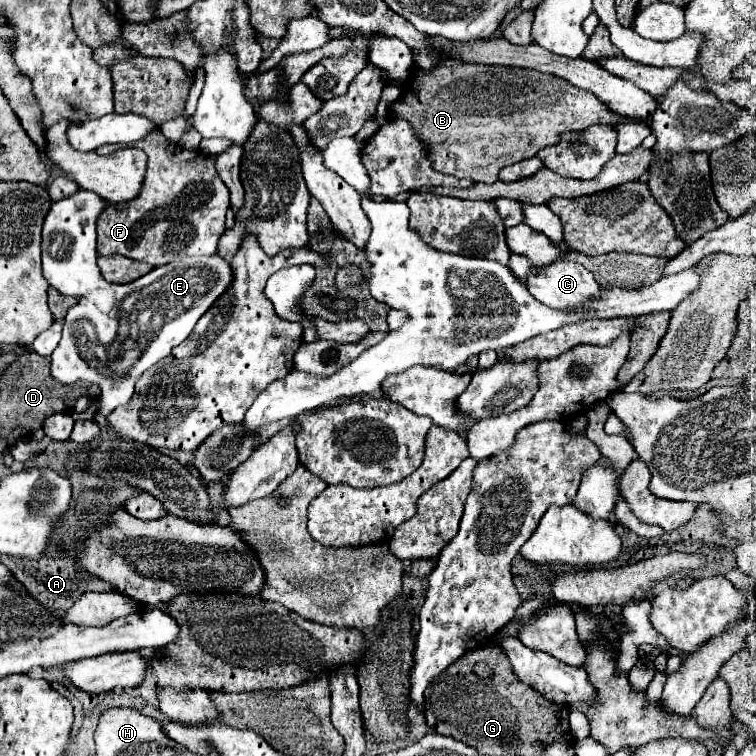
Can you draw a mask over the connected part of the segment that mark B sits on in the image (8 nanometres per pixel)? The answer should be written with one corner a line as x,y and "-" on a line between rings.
443,61
431,73
417,73
411,81
411,87
405,89
403,97
389,105
389,111
395,119
405,119
413,125
417,135
427,141
433,167
445,175
455,175
457,179
469,177
483,183
495,183
499,169
513,165
517,161
535,157
537,151
557,145
563,133
579,133
591,125
619,125
637,121
631,117
615,115
609,107
591,91
583,91
567,79
555,77
551,73
539,73
533,69
521,67
495,67
495,65
475,65
463,61

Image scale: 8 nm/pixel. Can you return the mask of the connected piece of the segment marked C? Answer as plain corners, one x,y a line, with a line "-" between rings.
559,259
557,263
549,263
547,267
535,267
533,265
531,273
525,279
525,285
537,301
541,301
549,307
559,307
559,309
573,309
575,305
597,297
601,291
593,273
587,271
583,265
569,261
569,259

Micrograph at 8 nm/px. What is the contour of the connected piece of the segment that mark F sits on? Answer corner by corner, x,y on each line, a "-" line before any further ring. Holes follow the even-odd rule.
161,131
149,133
145,139
141,139
137,143
129,143
129,145
103,145
97,149
97,153
109,155
109,153
115,153
117,147
139,147
147,153
149,163
147,163
147,175
145,175
139,199
133,199
127,205
125,203
109,203
107,211
101,213
101,217
97,221
97,233
99,233
97,251
99,251
99,255
115,255
117,253
117,255
125,255
129,259
145,261
153,267
179,261
185,255
215,255
219,237
225,231
225,215
229,209
229,191
227,191
227,185
217,175
215,155
207,155
201,149
189,151
181,143
169,141
-
157,207
167,209
167,215
165,215
167,219
157,217
157,219
145,221
145,215
155,211

